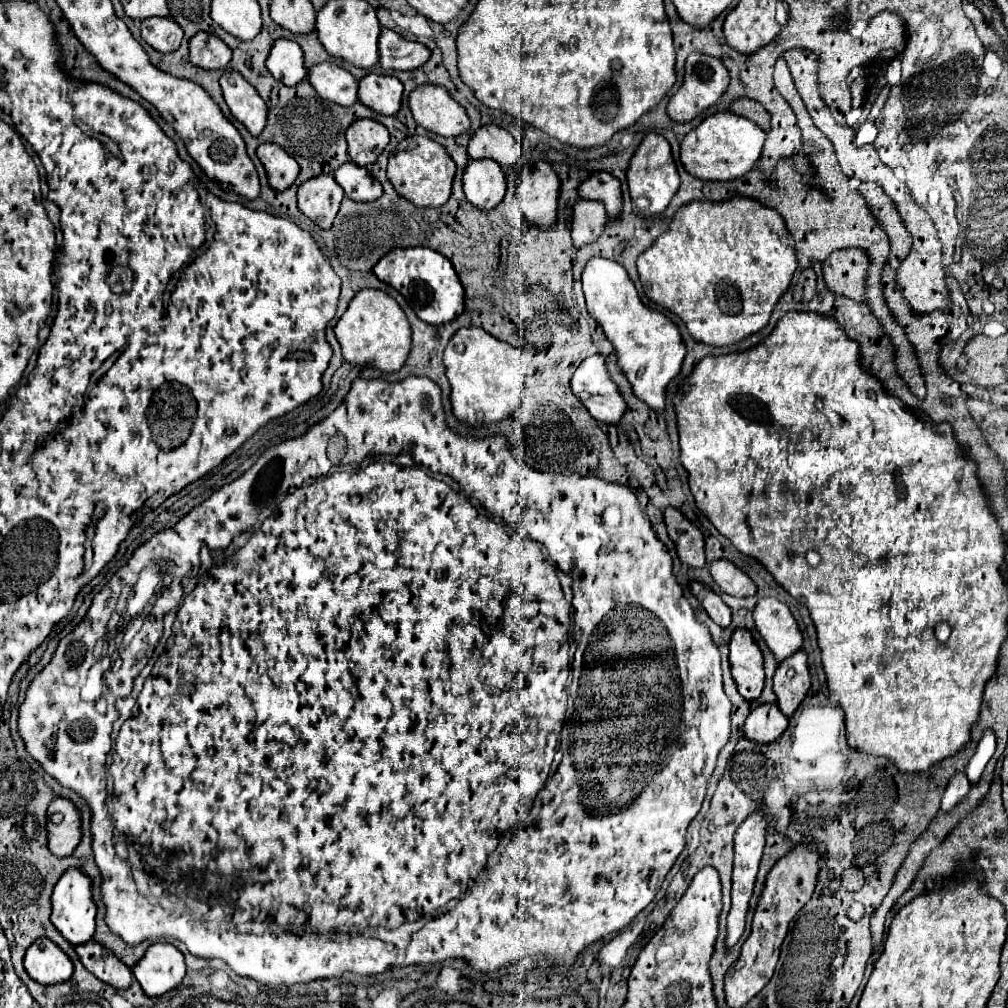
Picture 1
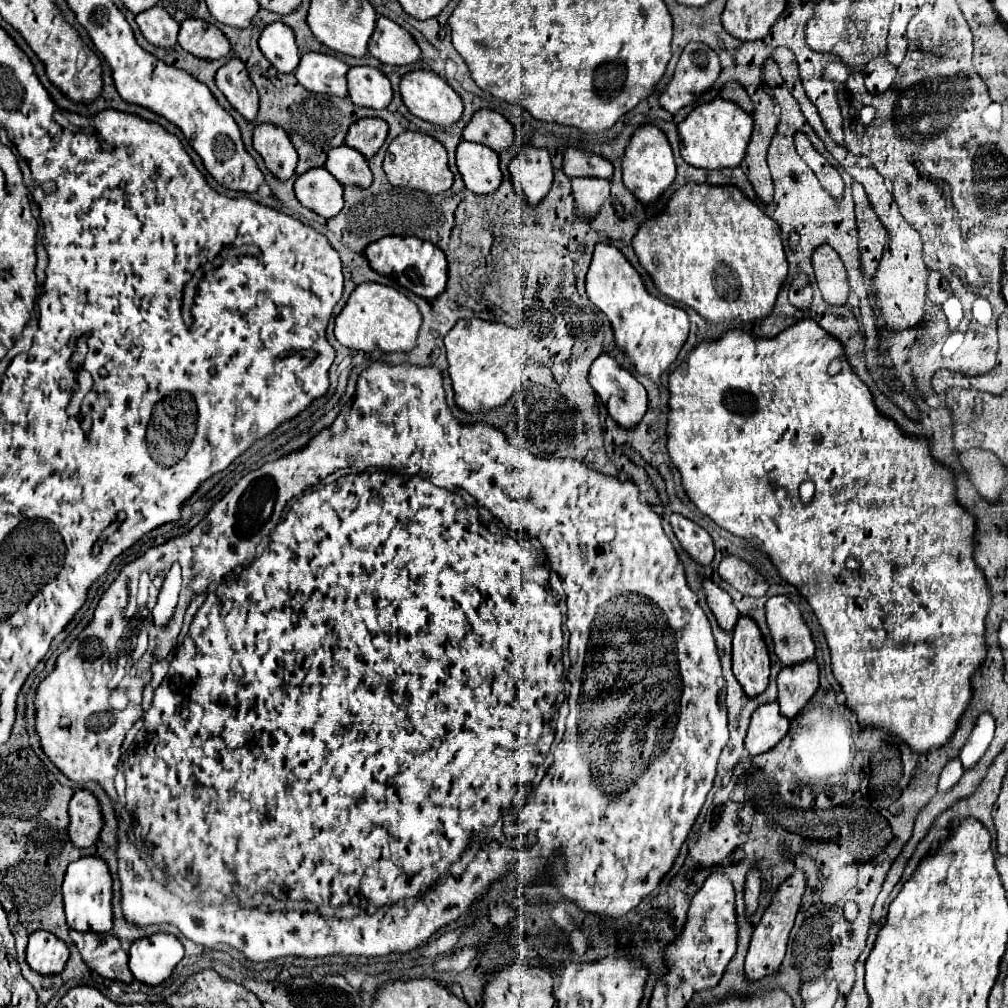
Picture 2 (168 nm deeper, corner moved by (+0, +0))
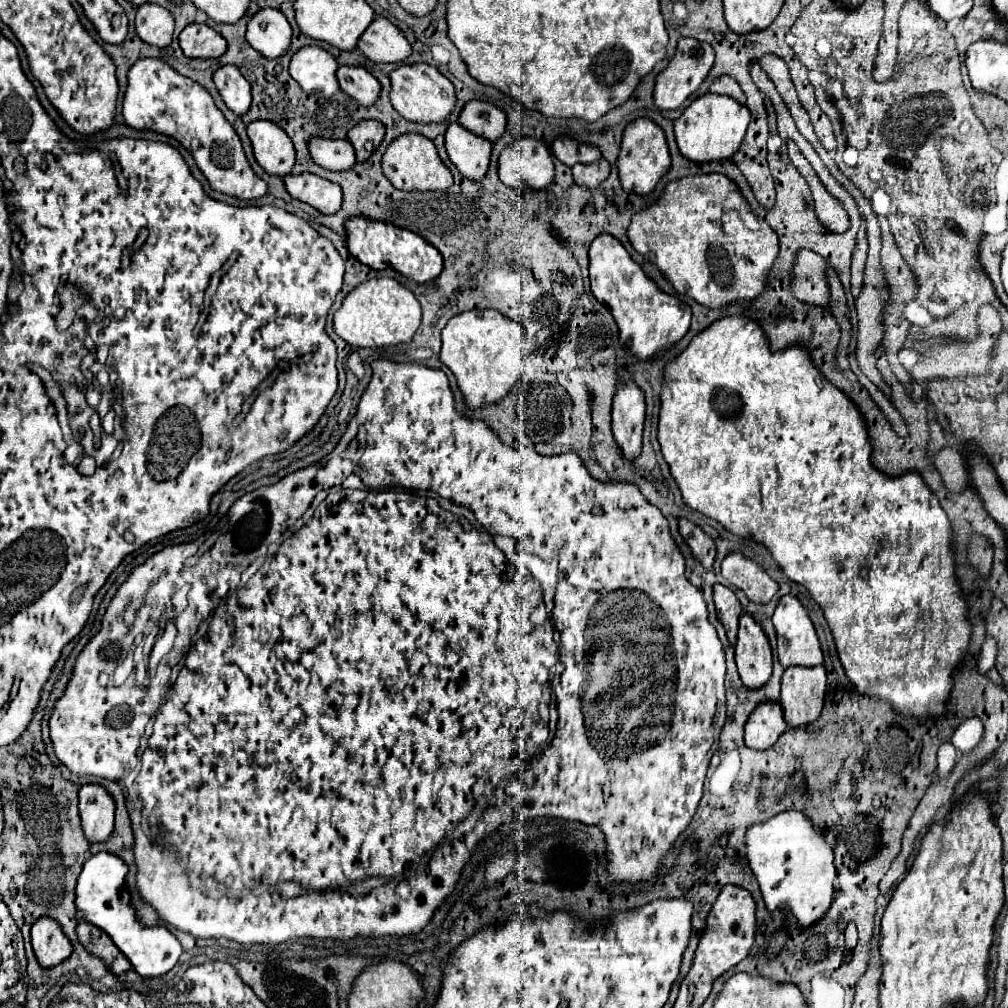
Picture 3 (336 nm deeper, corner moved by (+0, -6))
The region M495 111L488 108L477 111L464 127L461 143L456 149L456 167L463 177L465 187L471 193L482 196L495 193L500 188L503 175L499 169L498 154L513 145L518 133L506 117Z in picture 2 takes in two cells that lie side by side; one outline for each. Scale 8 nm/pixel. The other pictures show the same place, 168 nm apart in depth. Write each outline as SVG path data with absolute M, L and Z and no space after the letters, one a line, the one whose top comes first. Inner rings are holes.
M488 108L477 111L464 127L462 140L485 145L498 154L507 151L518 131L506 117L495 111Z
M461 140L456 150L456 167L467 190L482 196L497 192L503 179L498 153L465 140Z

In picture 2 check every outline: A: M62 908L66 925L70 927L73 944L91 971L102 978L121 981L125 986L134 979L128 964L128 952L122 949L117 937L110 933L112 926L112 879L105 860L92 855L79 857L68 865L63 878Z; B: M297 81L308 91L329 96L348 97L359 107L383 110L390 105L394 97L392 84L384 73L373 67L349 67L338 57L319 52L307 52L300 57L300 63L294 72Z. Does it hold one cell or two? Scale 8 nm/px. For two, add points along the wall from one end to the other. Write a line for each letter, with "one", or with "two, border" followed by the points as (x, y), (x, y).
A: two, border (70, 930), (76, 929), (79, 932), (109, 932)
B: two, border (350, 67), (346, 73), (348, 96)

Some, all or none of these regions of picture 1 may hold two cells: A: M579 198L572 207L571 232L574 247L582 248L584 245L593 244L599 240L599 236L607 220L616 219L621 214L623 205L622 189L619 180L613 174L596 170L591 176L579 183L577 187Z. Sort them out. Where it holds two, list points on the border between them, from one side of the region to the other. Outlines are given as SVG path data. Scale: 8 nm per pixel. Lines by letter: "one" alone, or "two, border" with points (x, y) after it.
A: two, border (579, 196), (598, 201), (604, 207), (608, 219)

